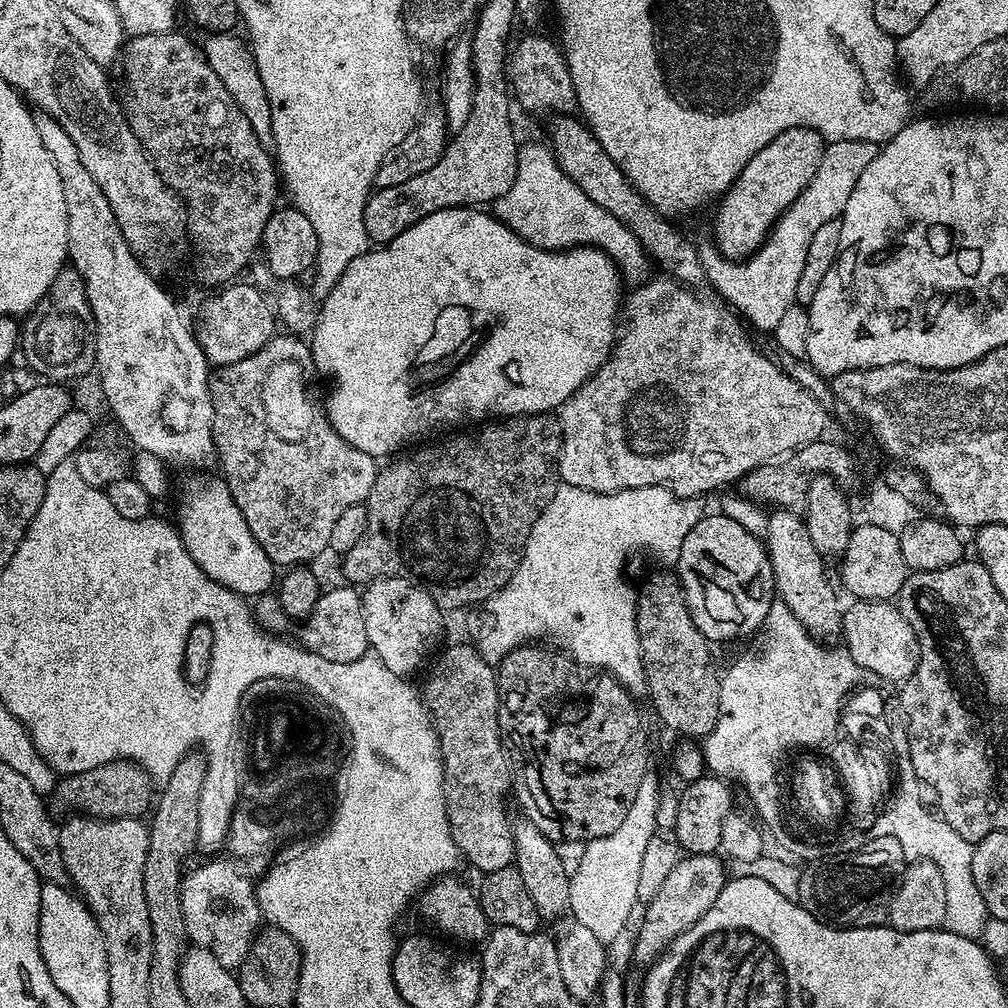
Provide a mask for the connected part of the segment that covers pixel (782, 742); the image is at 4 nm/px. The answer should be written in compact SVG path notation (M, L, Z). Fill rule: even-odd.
M774 602L770 606L768 616L765 618L762 625L762 633L764 632L765 644L760 648L760 656L744 656L740 660L740 664L736 664L728 673L723 673L720 676L720 713L718 714L718 722L716 728L710 730L710 734L705 736L702 740L702 749L704 762L709 773L715 774L721 778L727 778L729 781L741 780L744 783L744 788L748 791L748 796L752 799L752 804L756 807L755 815L761 821L765 820L766 823L771 824L770 828L777 837L782 835L782 820L786 818L784 814L788 814L784 810L784 800L786 800L786 772L790 772L792 776L792 758L788 756L790 750L794 750L796 746L804 746L807 742L818 742L820 738L826 738L832 730L834 714L843 708L846 704L847 697L844 692L848 689L849 685L857 684L861 678L867 677L867 670L862 666L858 666L858 662L854 662L854 658L843 647L828 648L832 646L825 646L821 641L815 639L810 633L804 629L802 622L798 618L794 618L794 614L790 610L790 606L786 606L783 602Z

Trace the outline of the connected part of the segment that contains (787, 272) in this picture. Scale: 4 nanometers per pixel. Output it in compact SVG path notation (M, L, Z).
M858 140L831 141L825 147L822 162L818 166L814 178L810 178L808 188L802 190L802 194L798 194L796 201L784 211L783 216L773 226L768 234L768 239L747 260L743 262L728 260L714 246L701 247L699 254L701 264L704 267L705 281L716 287L714 289L715 295L735 309L737 313L740 313L746 320L748 318L747 323L749 325L752 323L758 331L768 332L768 334L775 333L778 322L784 317L786 310L790 310L790 306L797 303L798 277L802 275L802 266L806 266L806 250L810 250L810 238L814 238L814 234L825 222L839 220L843 216L846 202L850 202L850 194L858 182L858 177L862 174L862 170L866 170L866 166L870 166L870 162L874 162L876 154L877 149L875 147L862 146Z

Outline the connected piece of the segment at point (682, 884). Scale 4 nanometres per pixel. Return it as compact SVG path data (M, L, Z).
M686 854L674 866L658 894L647 901L644 921L636 928L636 945L632 958L637 965L651 964L674 938L687 932L690 926L694 926L694 922L698 922L698 918L702 918L702 914L706 914L706 910L710 910L710 906L714 906L714 902L718 902L718 894L722 894L726 883L726 864L724 866L723 863L725 861L716 854Z

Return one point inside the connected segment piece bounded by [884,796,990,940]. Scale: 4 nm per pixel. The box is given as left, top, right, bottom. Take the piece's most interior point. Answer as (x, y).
(923, 834)

